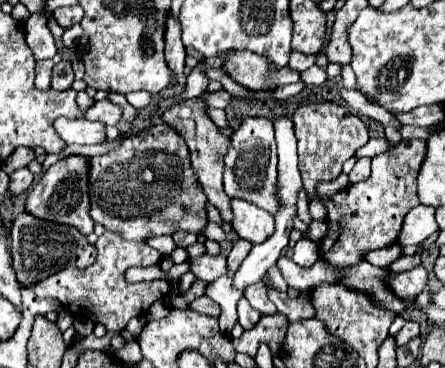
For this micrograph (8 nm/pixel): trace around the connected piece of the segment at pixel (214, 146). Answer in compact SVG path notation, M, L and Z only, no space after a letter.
M203 96L191 98L191 100L179 100L175 102L171 108L167 108L161 118L165 124L169 124L171 128L175 128L187 142L189 152L191 152L191 164L193 170L209 198L209 202L219 210L221 218L225 224L231 224L233 220L233 210L231 210L231 198L223 192L223 170L225 170L225 154L231 146L229 138L221 132L221 128L209 118L209 106L205 102Z

